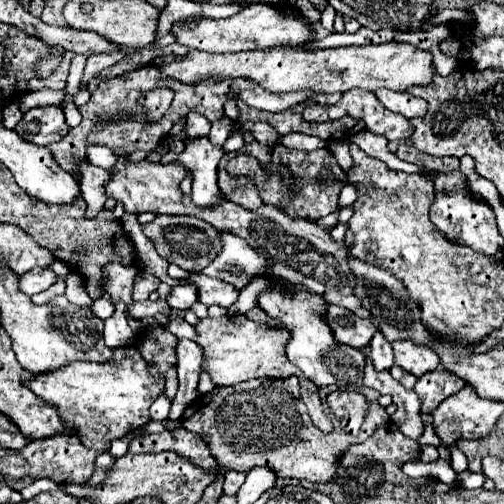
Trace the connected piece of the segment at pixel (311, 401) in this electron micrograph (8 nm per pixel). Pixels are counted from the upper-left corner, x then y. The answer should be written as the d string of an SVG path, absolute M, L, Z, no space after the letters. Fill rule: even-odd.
M231 315L231 317L205 317L199 321L197 329L197 343L203 347L203 361L207 361L205 369L211 373L215 385L237 385L241 381L249 381L249 379L261 379L261 377L275 377L275 379L283 379L283 377L299 377L299 385L303 391L303 403L309 409L309 415L313 419L323 415L323 407L317 395L317 385L311 383L303 373L299 373L299 369L295 369L295 365L291 365L291 361L287 361L287 353L285 353L285 345L287 345L287 337L291 337L291 333L287 333L287 329L271 329L265 325L257 325L253 321L249 321L243 315Z

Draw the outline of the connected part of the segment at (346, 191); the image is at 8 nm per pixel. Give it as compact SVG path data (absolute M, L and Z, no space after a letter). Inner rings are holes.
M353 183L345 185L345 187L341 189L341 197L339 197L339 209L341 209L341 207L345 207L345 205L353 205L353 203L355 203L355 199L357 199L357 187L355 187Z

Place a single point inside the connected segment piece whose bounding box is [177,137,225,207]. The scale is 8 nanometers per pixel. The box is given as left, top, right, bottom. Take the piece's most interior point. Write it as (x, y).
(200, 155)

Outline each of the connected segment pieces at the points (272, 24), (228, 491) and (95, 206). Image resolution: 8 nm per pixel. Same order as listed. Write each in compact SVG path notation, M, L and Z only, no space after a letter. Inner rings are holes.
M251 3L243 7L237 15L229 19L197 19L193 21L195 27L189 27L187 23L175 23L171 27L171 35L177 43L207 51L207 53L237 53L237 51L253 51L253 49L269 49L269 47L281 47L281 45L303 45L313 41L313 35L309 33L309 27L293 17L281 17L279 9L269 3Z
M229 471L225 475L225 485L223 485L223 493L225 495L235 495L237 489L243 485L245 481L245 473L239 473L239 471Z
M87 163L79 165L81 193L83 193L83 199L87 201L87 217L95 217L105 207L103 185L107 185L107 181L111 179L111 173L113 171L101 169L95 165L87 165Z

